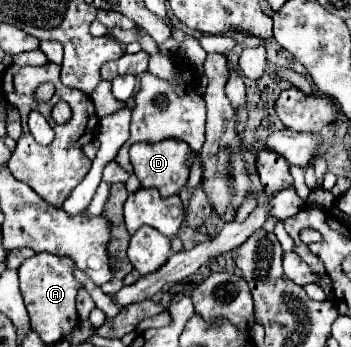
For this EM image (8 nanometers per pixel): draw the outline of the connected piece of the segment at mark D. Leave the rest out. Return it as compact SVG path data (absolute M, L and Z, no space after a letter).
M180 139L134 143L130 161L142 187L156 187L162 197L176 195L188 181L188 145Z

